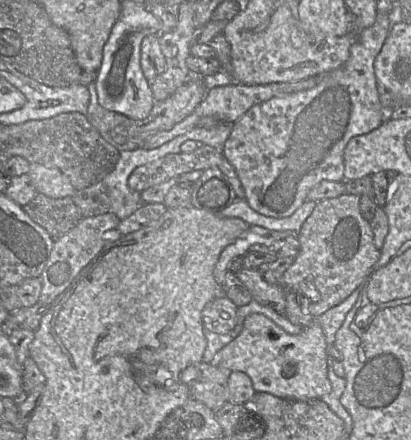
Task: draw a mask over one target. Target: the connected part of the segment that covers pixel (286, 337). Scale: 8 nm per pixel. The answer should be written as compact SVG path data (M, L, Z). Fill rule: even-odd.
M250 314L244 321L240 334L223 347L211 362L227 372L240 371L247 374L256 392L266 392L283 399L311 400L328 395L332 386L328 378L328 343L324 331L317 321L304 327L302 332L291 335L263 314Z

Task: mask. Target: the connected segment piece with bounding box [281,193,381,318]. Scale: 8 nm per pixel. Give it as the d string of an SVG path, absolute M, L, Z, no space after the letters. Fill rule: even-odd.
M346 193L321 200L298 232L300 251L283 274L281 284L298 286L302 281L314 284L309 285L311 292L305 291L307 303L304 303L306 312L314 318L343 302L360 287L380 259L381 251L374 244L372 228L362 217L359 205L360 196Z

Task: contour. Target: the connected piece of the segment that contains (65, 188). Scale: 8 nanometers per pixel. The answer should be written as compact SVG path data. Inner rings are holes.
M30 163L27 173L32 184L39 194L44 194L51 198L63 198L73 196L76 189L57 168L48 168L42 164Z

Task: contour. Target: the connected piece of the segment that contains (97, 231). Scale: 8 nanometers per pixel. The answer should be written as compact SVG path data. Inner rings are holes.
M112 212L82 218L79 223L53 243L46 265L40 275L42 290L39 302L51 305L64 292L79 272L101 251L105 245L104 232L116 229L120 219Z

